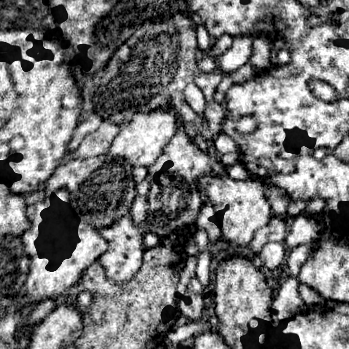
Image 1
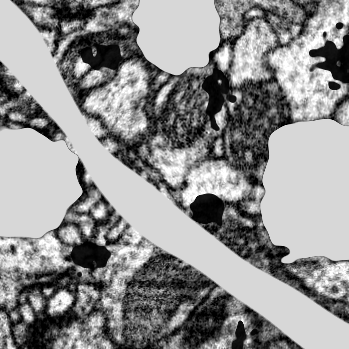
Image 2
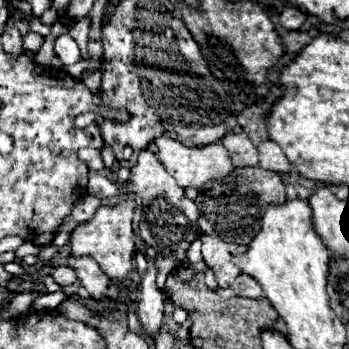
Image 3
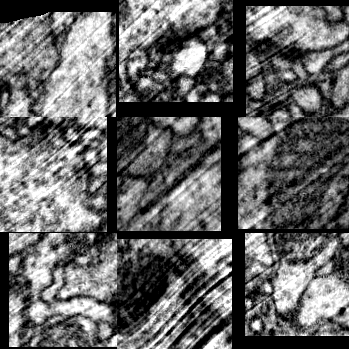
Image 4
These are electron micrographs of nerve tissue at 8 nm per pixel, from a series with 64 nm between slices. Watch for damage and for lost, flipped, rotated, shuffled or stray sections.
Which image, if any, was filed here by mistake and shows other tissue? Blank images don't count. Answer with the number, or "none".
none

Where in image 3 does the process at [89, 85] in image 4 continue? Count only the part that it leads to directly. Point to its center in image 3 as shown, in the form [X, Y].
[288, 260]

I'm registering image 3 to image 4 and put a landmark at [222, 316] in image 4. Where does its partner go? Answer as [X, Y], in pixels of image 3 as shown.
[324, 46]

